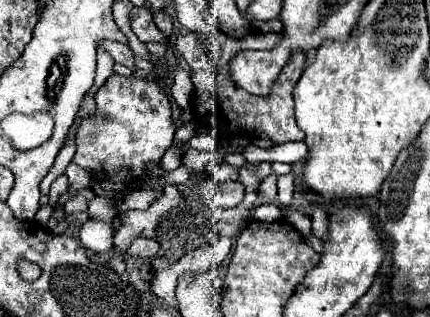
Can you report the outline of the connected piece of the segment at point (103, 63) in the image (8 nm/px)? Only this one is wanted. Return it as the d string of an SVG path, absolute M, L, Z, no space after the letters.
M101 42L97 46L97 76L95 76L95 86L91 88L91 92L97 92L103 82L113 74L113 58L109 58L109 54L105 54L105 50L101 50Z

